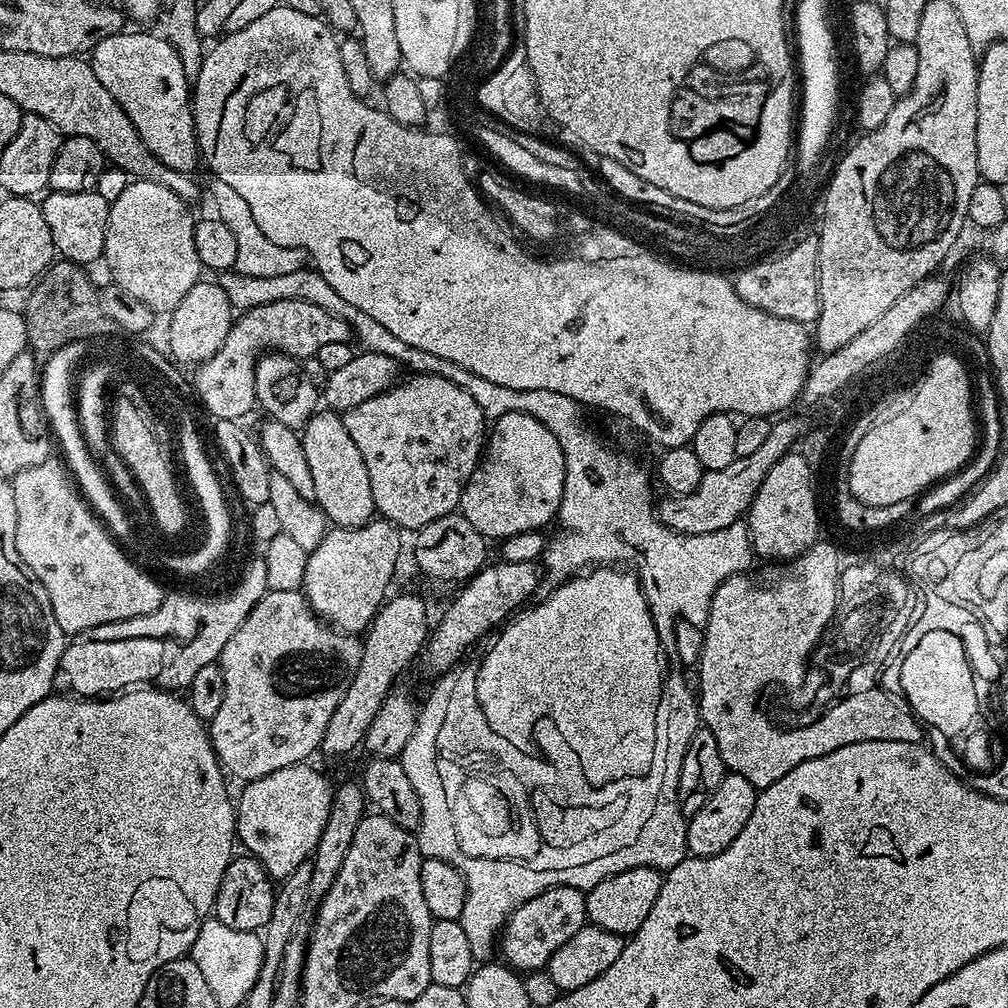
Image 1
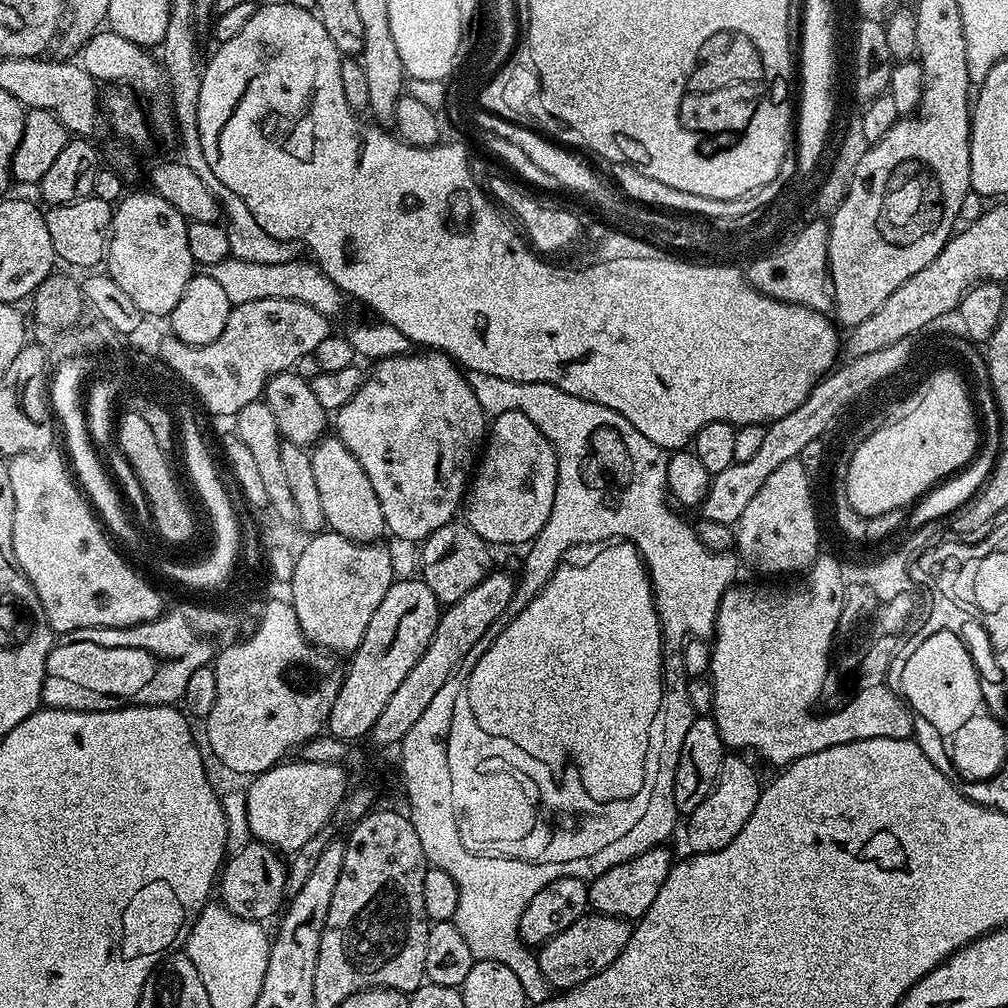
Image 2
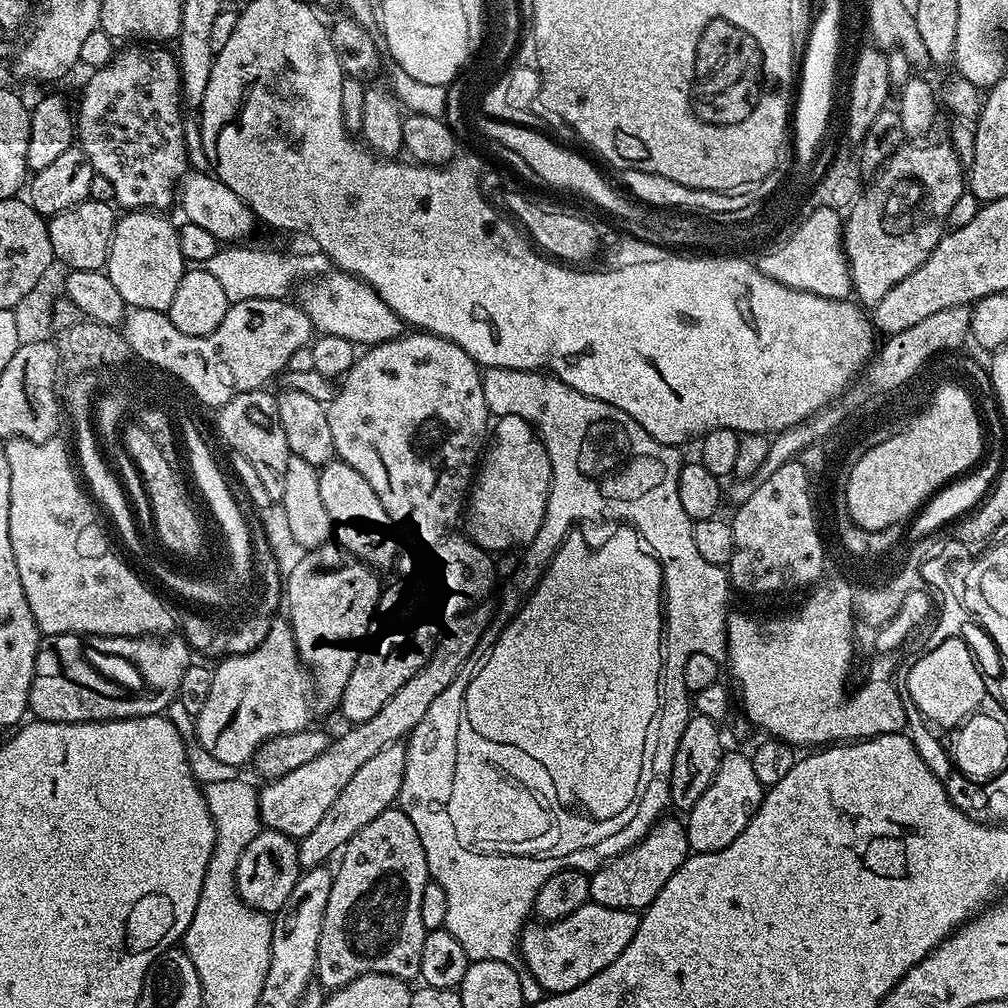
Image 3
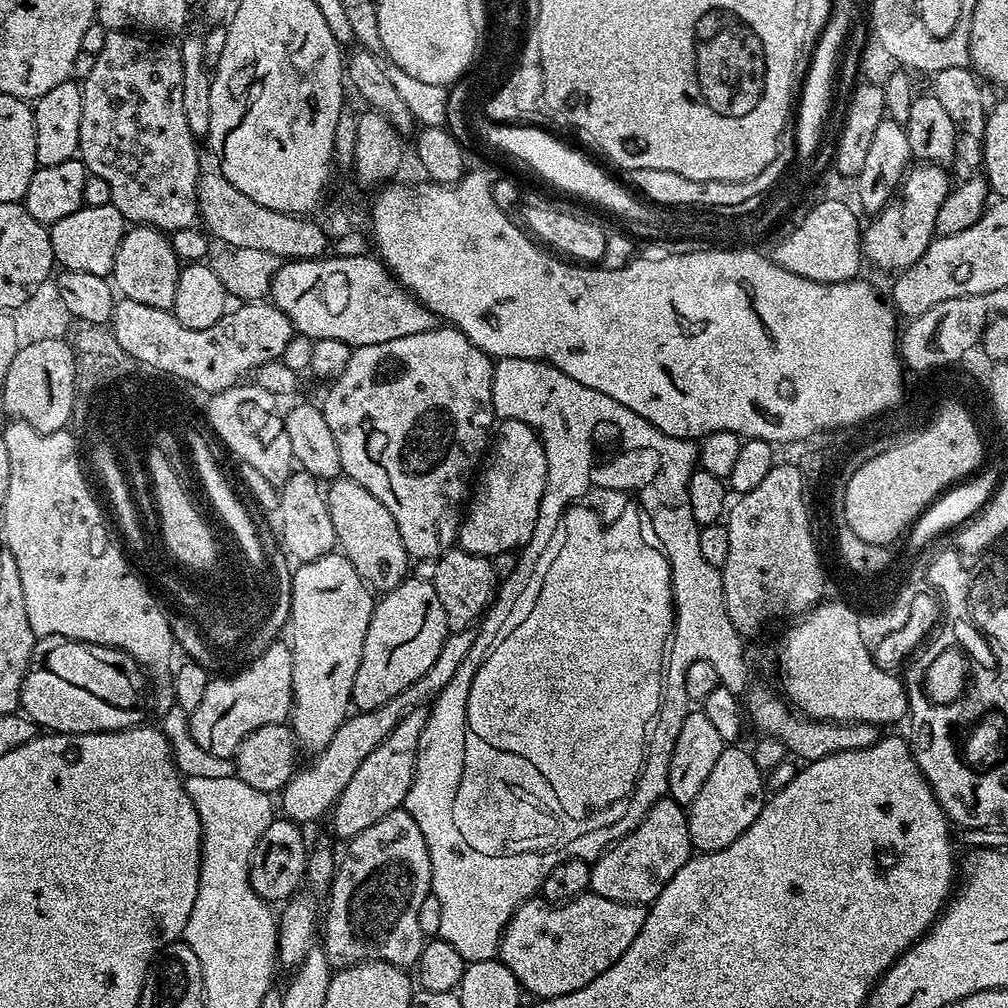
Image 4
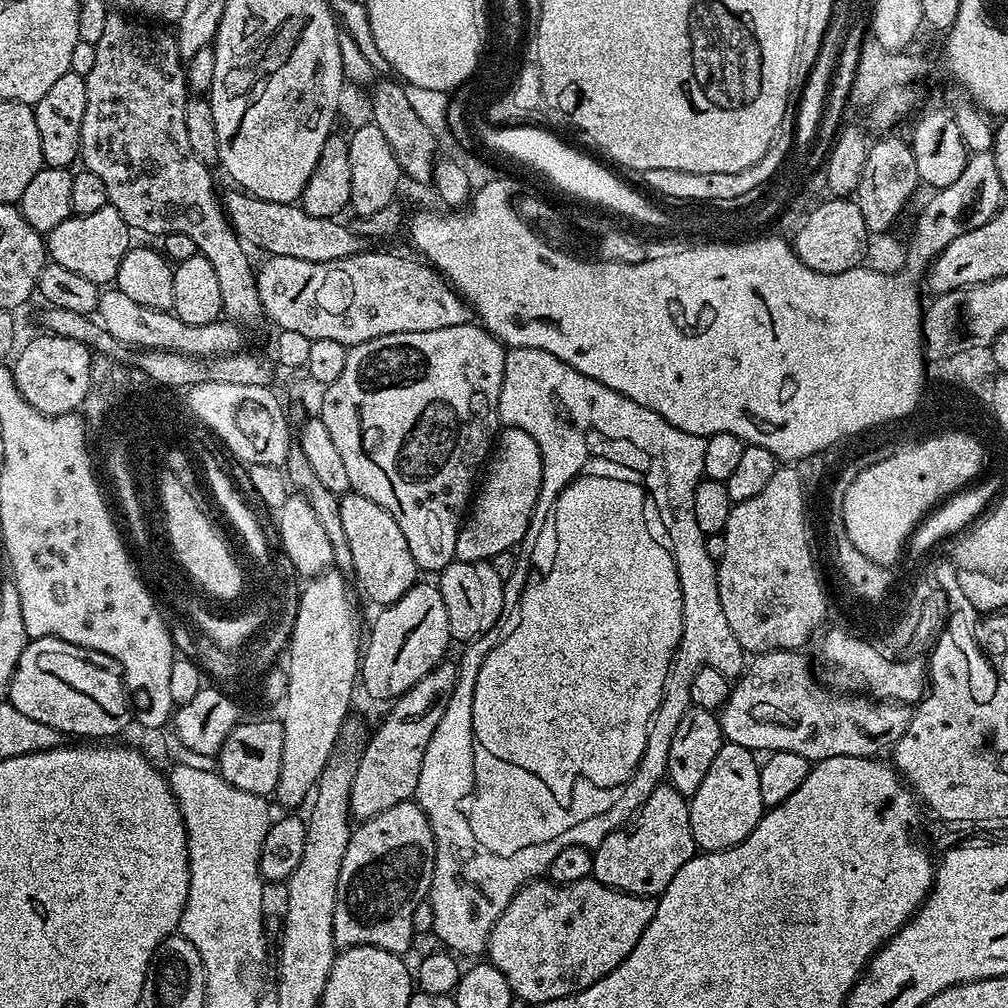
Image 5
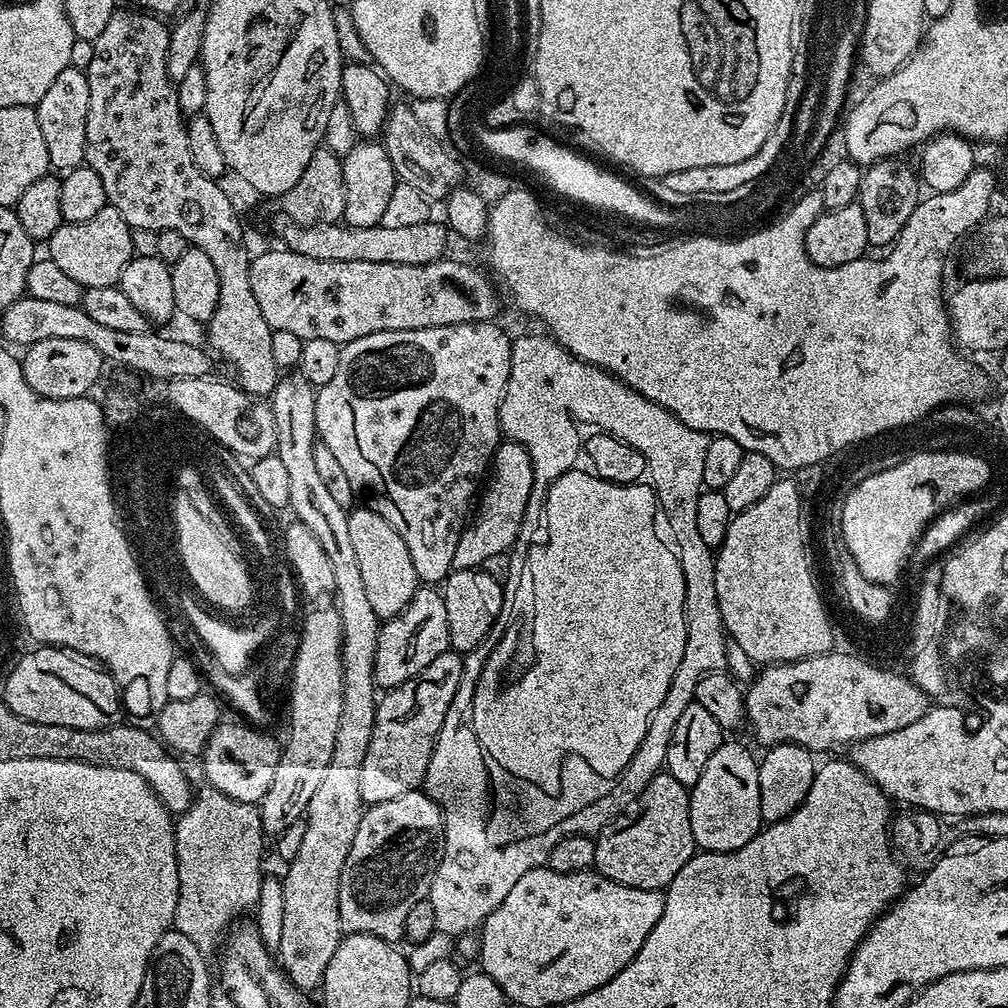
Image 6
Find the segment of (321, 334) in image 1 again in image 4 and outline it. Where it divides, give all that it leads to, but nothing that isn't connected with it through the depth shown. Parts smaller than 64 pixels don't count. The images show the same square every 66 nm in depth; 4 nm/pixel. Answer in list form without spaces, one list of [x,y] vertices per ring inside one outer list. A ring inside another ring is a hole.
[[[120,298],[112,311],[110,327],[114,338],[118,338],[118,346],[122,346],[122,350],[126,350],[126,354],[130,354],[130,358],[136,359],[142,366],[157,368],[168,376],[177,376],[178,379],[201,388],[204,394],[211,394],[233,388],[245,378],[251,377],[266,362],[281,359],[286,350],[286,342],[290,342],[294,334],[290,318],[286,318],[286,314],[282,314],[282,310],[278,310],[275,304],[244,302],[239,306],[241,308],[233,307],[225,311],[224,316],[218,318],[214,326],[206,326],[206,330],[190,330],[182,326],[182,322],[178,322],[178,318],[167,308],[155,308]]]

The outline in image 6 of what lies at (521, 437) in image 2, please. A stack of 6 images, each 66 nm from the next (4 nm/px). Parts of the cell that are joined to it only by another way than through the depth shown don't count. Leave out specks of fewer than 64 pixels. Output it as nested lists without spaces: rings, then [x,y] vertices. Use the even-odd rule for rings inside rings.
[[[505,439],[497,444],[474,515],[467,521],[464,533],[458,538],[458,547],[454,549],[453,569],[480,568],[493,554],[511,553],[518,530],[522,530],[522,518],[533,486],[534,466],[530,462],[530,454],[526,454],[523,446],[513,440]]]

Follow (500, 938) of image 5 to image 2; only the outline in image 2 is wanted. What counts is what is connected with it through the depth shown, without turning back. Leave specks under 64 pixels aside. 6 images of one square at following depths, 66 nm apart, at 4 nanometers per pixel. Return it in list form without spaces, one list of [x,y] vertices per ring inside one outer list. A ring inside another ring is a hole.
[[[586,914],[574,926],[566,926],[562,934],[550,938],[539,949],[538,959],[542,974],[551,982],[553,989],[567,990],[586,982],[594,974],[606,970],[622,950],[626,950],[626,942],[630,942],[633,925],[627,920],[619,920],[613,916]]]

